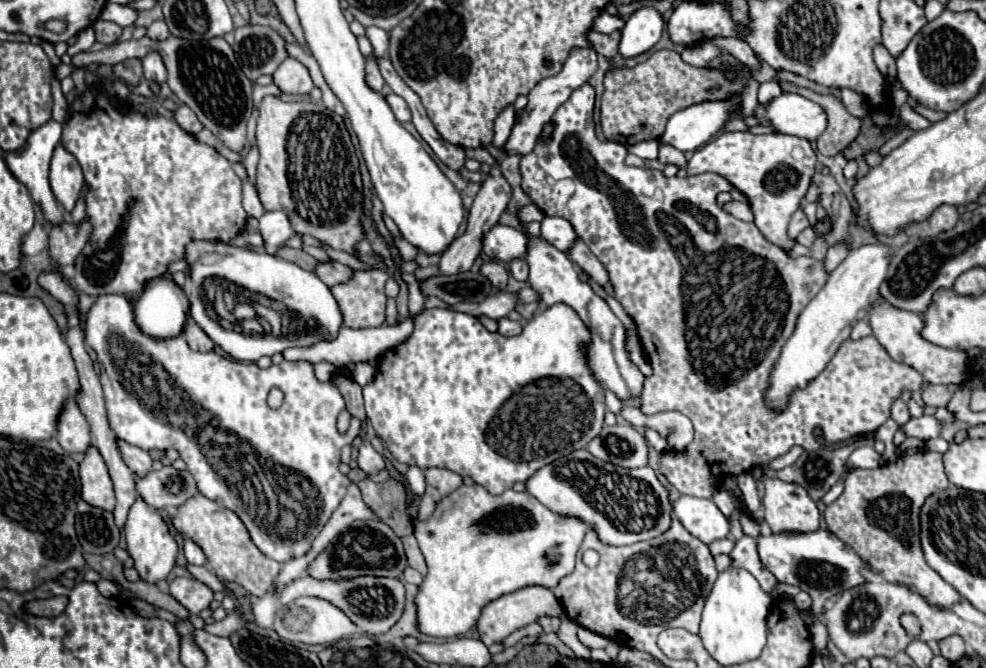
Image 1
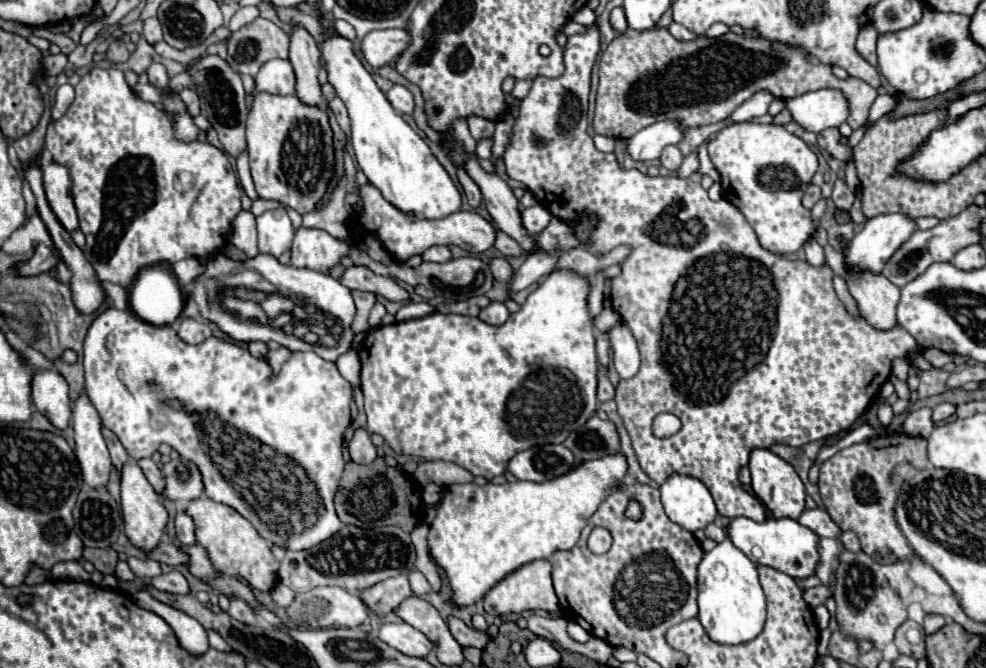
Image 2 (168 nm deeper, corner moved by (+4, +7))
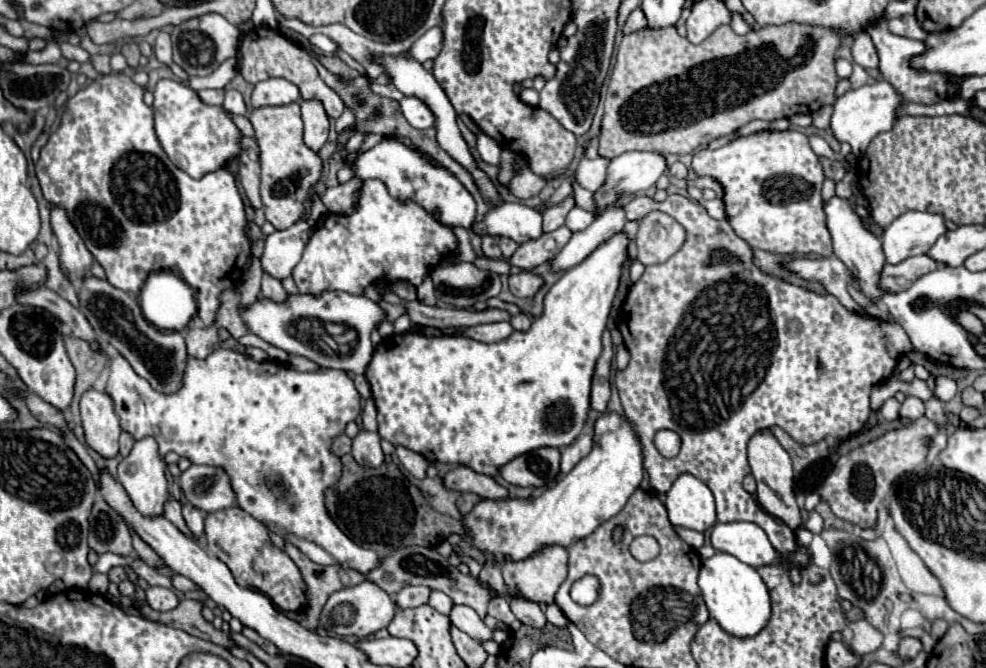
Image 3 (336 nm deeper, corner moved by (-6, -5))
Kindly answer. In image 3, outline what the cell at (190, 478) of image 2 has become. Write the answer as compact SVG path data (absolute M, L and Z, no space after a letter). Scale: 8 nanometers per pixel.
M191 464L181 474L181 490L187 502L203 512L215 512L237 504L231 480L223 468Z

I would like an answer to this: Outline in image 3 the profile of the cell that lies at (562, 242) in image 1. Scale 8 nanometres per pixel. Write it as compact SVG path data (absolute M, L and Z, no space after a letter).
M501 202L491 206L485 218L481 222L475 222L471 230L477 236L493 236L493 238L507 236L521 244L539 238L543 234L541 220L543 220L541 214L525 204Z

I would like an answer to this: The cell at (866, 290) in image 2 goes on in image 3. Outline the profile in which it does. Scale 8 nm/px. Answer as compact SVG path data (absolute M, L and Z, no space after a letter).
M833 196L829 198L825 204L823 204L823 210L825 210L825 224L827 224L827 230L833 238L833 254L857 276L859 280L859 286L863 288L863 294L871 300L879 300L879 296L883 296L885 292L877 286L879 282L879 274L881 274L881 268L885 264L885 254L881 250L881 240L871 234L867 230L867 226L863 224L861 216L853 210L851 202L847 198L839 198L839 196Z

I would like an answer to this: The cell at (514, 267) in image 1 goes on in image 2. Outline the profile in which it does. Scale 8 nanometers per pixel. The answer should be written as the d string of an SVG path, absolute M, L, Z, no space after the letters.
M497 232L497 240L495 240L495 248L503 254L503 256L521 256L523 254L523 250L521 250L521 246L511 238L511 236L507 236L505 232Z

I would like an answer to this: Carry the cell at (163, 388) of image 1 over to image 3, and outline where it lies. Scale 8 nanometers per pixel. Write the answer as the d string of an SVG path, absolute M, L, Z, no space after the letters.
M219 348L205 360L187 358L183 386L177 394L169 396L155 392L147 380L133 372L121 354L113 354L105 392L115 402L121 428L131 432L135 440L153 436L161 456L177 452L193 464L225 468L237 494L237 504L283 540L295 544L315 564L337 564L345 570L357 570L359 574L367 574L381 564L383 556L373 550L363 550L349 540L325 510L323 492L335 484L335 472L337 480L341 476L341 460L331 452L331 442L343 434L347 422L355 420L361 412L361 396L343 370L297 372L275 360L255 362L245 354Z

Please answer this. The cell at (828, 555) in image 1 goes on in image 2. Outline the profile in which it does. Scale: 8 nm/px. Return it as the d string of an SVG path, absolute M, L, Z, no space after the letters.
M733 518L729 526L729 538L731 542L757 566L769 566L775 568L791 578L799 576L815 576L819 566L819 536L807 528L801 526L797 520L791 518L779 518L779 520L765 520L765 522L753 522L749 518Z

